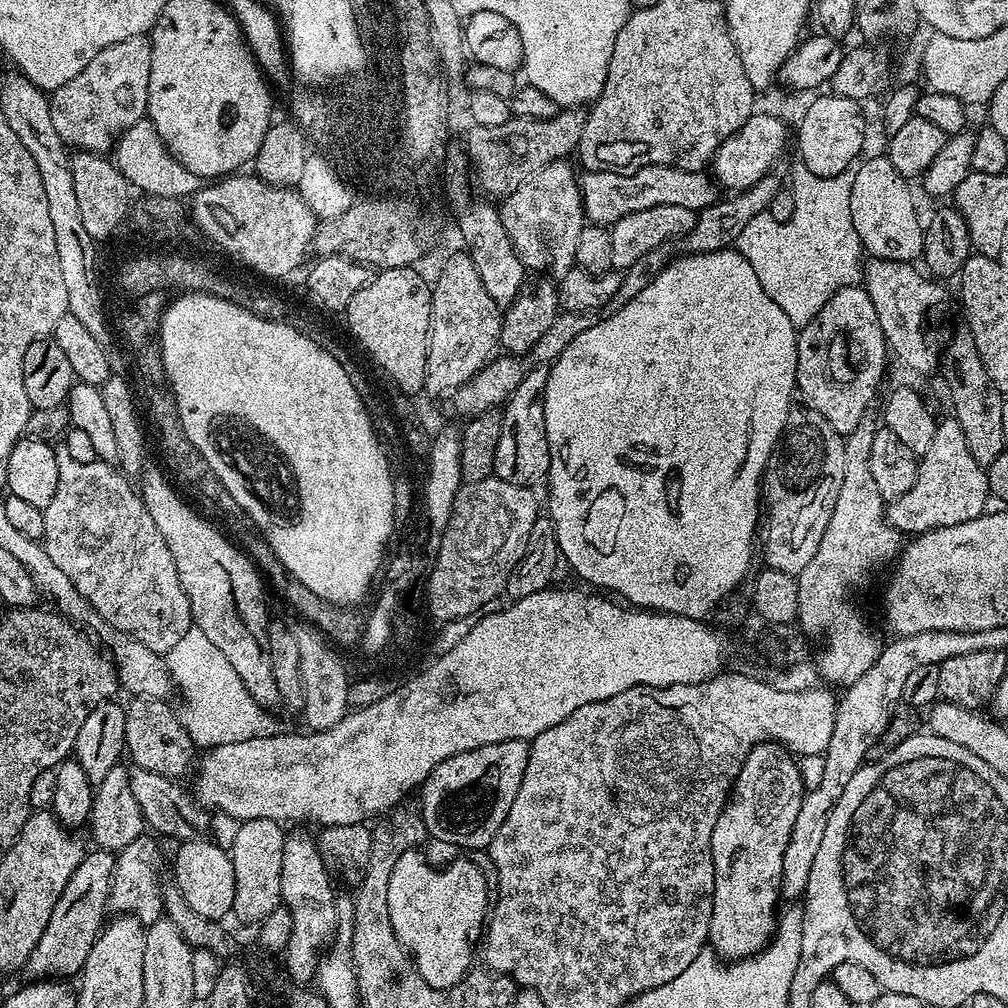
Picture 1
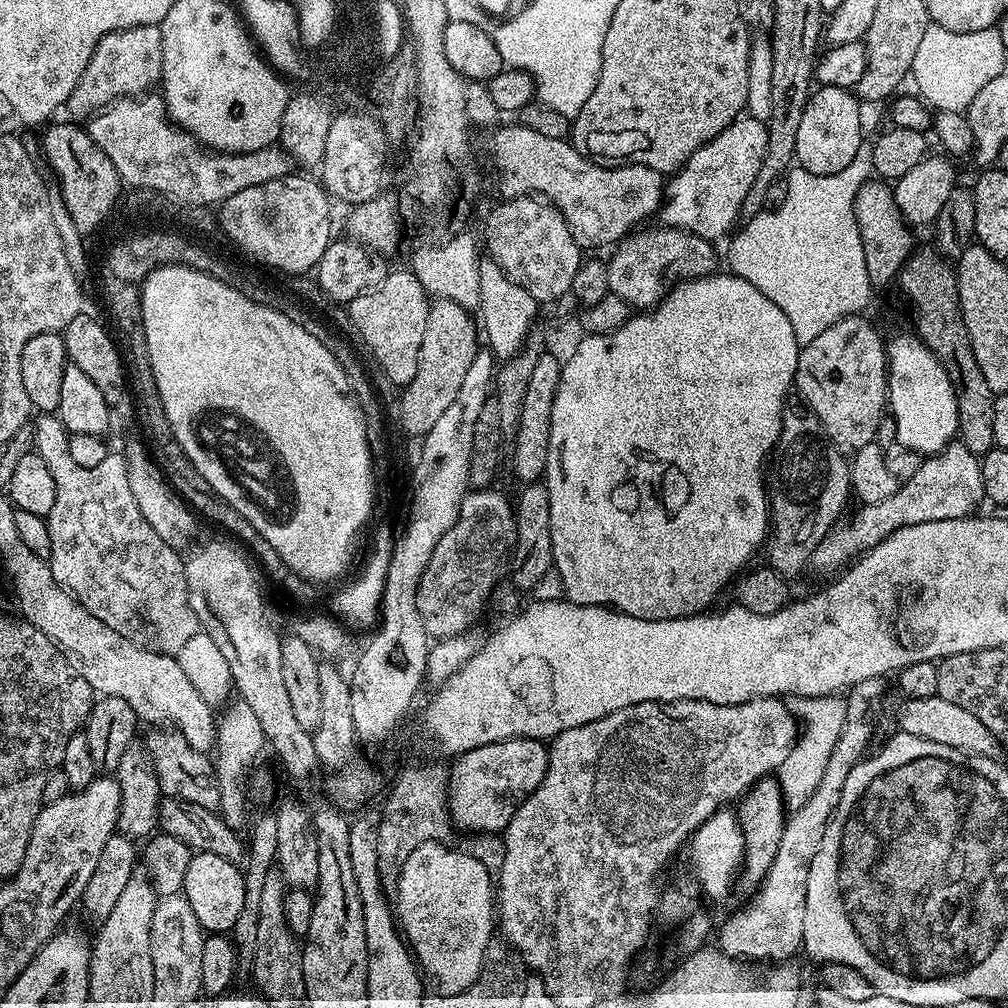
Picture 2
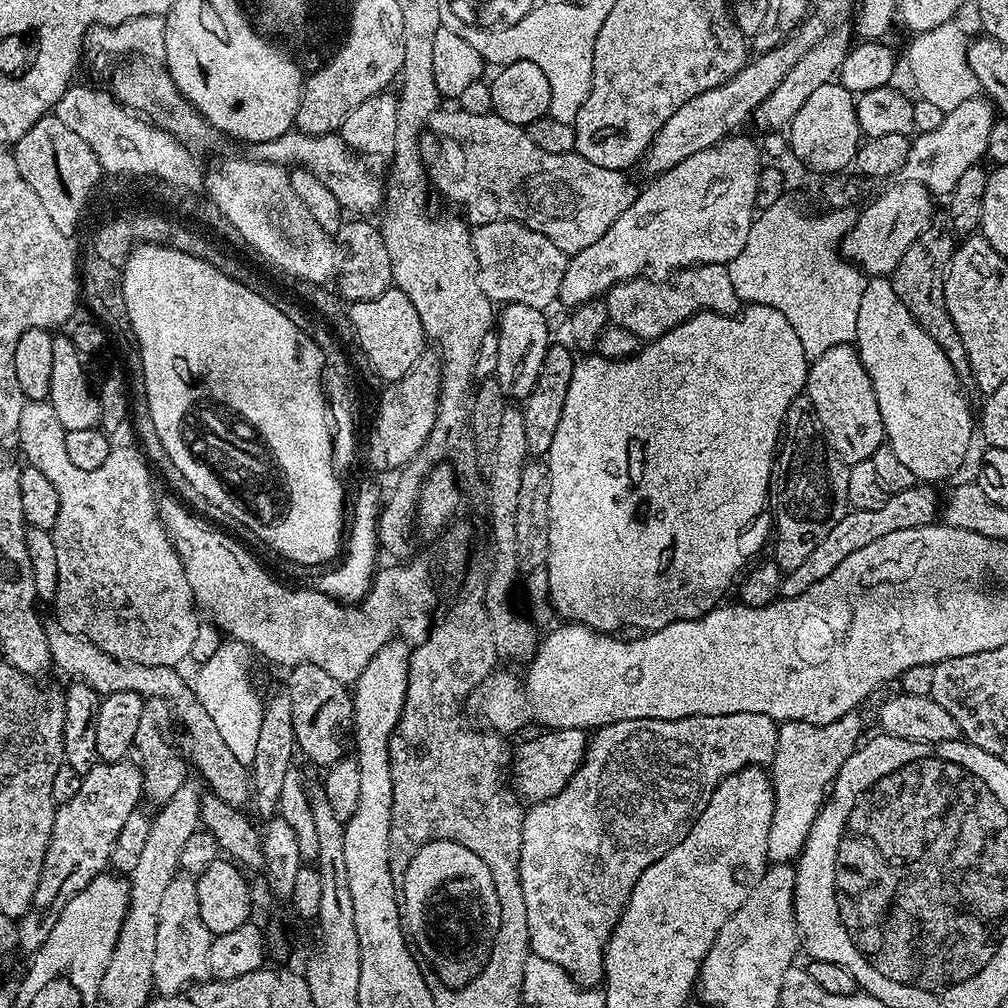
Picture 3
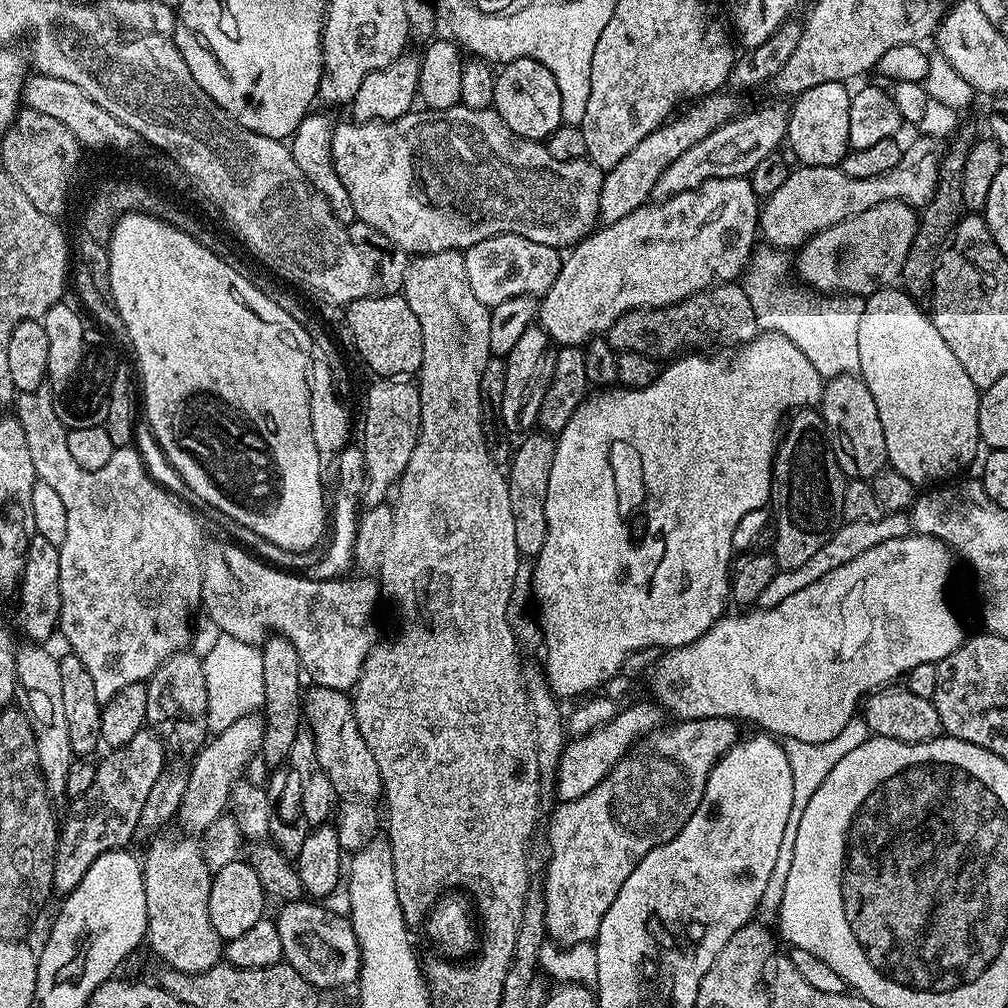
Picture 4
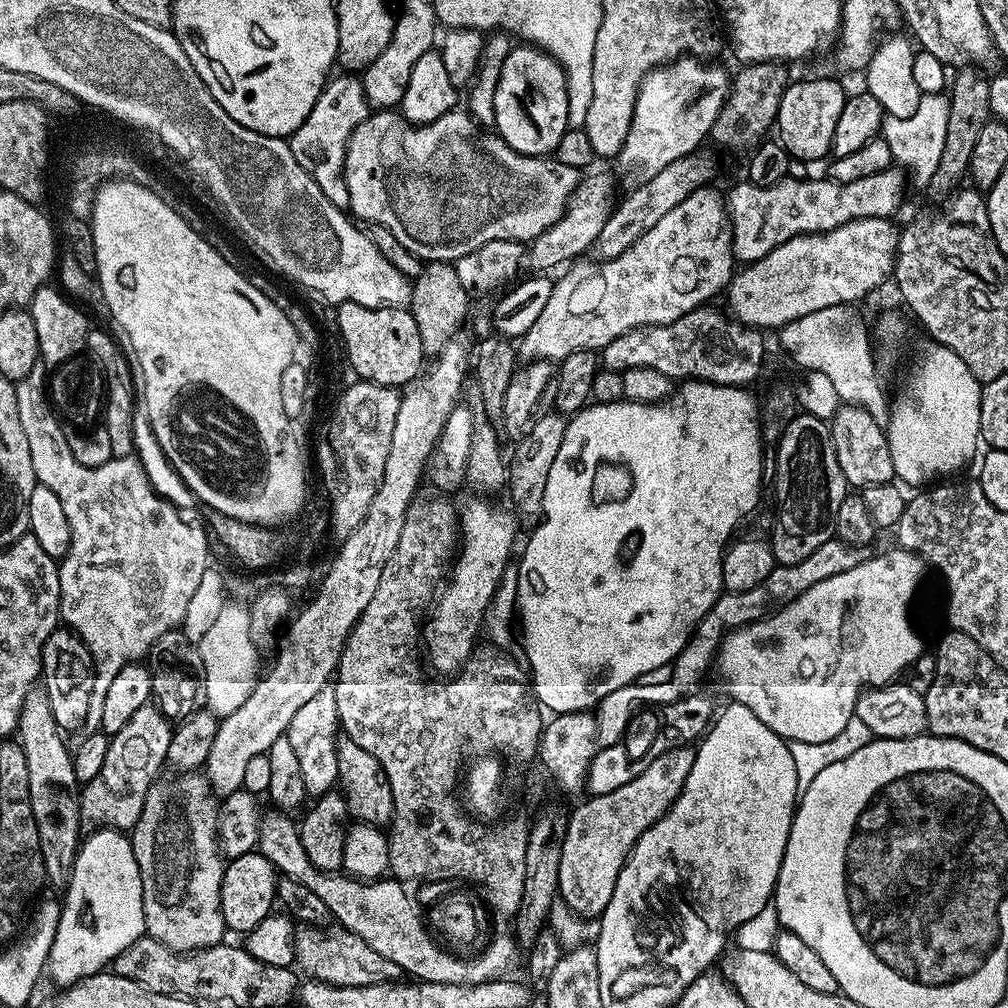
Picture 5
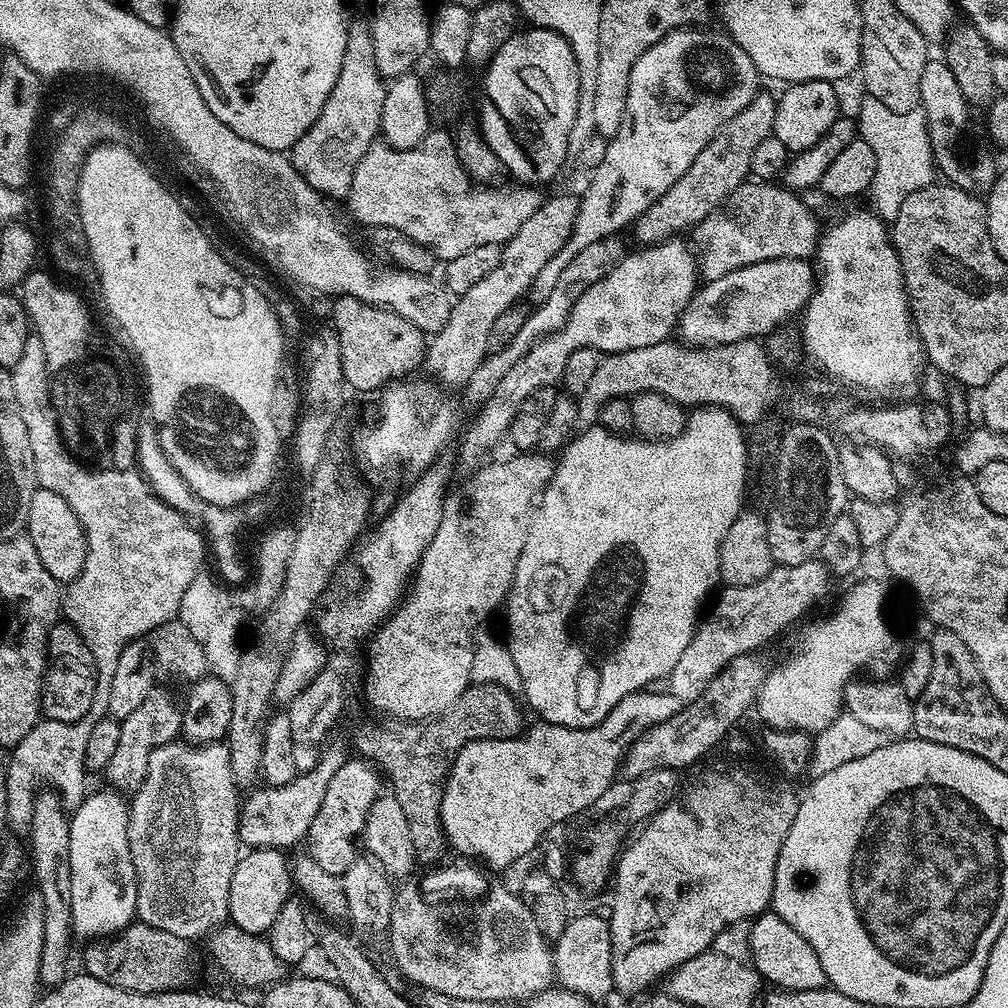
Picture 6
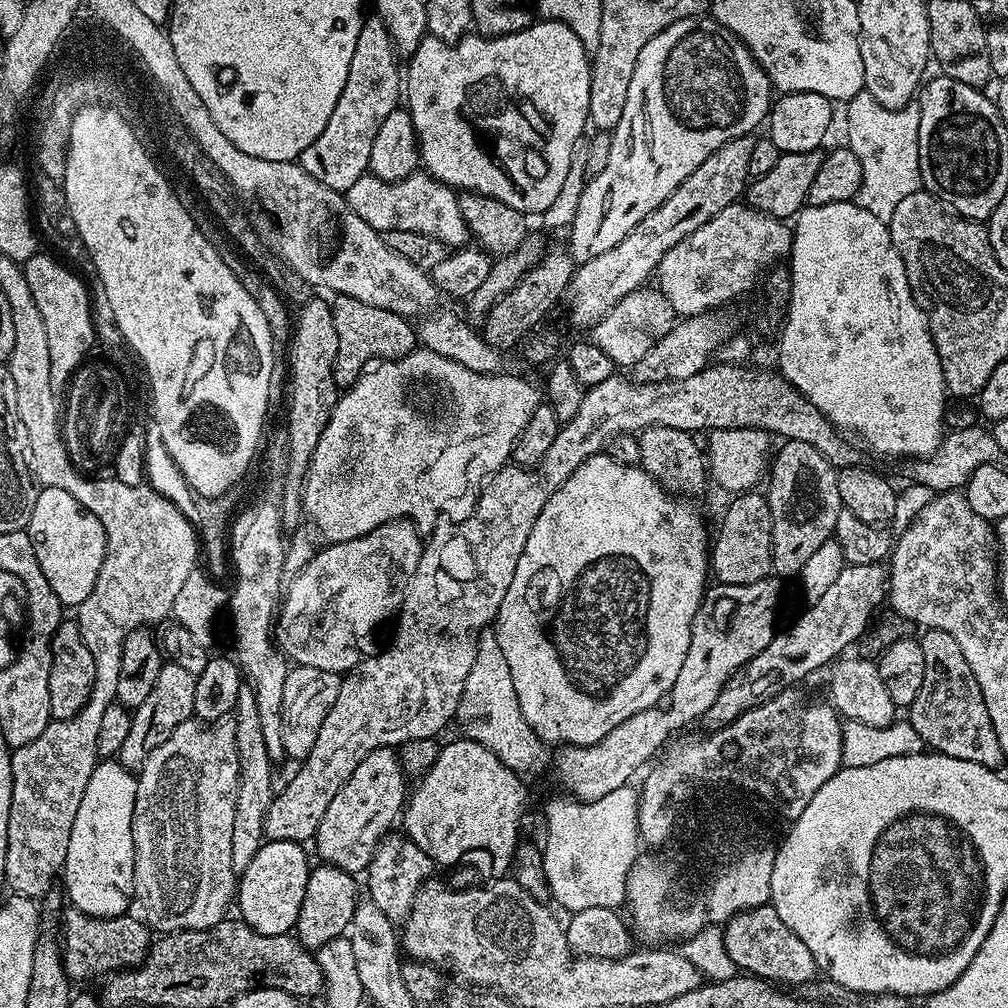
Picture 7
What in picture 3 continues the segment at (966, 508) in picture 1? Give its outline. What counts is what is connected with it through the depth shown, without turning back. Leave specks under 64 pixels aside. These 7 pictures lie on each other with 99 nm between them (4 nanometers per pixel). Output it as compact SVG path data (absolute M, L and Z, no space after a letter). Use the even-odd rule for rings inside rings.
M920 482L910 490L891 493L878 510L850 510L842 518L842 522L838 522L838 526L834 526L834 530L830 530L830 534L826 534L826 538L822 538L818 546L814 546L814 551L798 567L783 573L780 596L797 596L810 590L814 582L822 582L822 578L826 578L826 574L830 574L830 570L834 570L834 566L838 566L838 562L843 562L849 554L862 550L862 546L870 546L870 542L874 542L877 538L894 534L894 530L910 530L914 526L937 523L942 500L941 497L940 500L936 497L934 489L936 488Z

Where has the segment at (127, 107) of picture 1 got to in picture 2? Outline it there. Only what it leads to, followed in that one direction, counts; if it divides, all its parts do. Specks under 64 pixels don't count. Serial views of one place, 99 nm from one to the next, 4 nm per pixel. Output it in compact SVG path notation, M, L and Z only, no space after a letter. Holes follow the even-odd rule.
M143 24L106 34L96 44L94 54L70 94L67 111L76 116L91 117L116 100L142 96L161 83L162 34L159 24Z

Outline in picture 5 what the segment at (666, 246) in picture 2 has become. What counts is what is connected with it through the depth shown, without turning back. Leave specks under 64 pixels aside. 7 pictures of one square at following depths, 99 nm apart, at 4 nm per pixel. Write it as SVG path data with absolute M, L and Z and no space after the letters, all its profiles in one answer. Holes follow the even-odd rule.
M705 306L690 310L690 314L682 314L669 324L635 328L607 344L602 350L602 364L605 369L624 373L627 368L653 368L669 376L673 382L685 380L705 380L711 384L725 384L726 386L751 385L751 380L760 372L764 364L764 336L759 328L747 328L737 320L729 318L723 311Z

